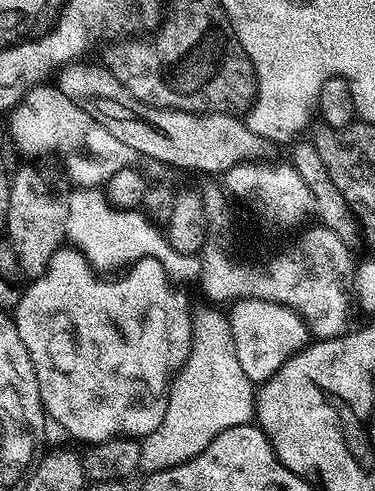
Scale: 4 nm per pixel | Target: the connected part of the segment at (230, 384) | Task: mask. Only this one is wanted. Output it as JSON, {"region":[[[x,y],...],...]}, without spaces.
{"region":[[[210,308],[214,310],[200,309],[195,313],[192,322],[192,351],[183,369],[179,374],[175,375],[172,380],[172,386],[168,390],[168,403],[166,404],[166,416],[162,420],[162,424],[158,428],[154,428],[154,432],[143,435],[140,442],[140,465],[145,471],[168,470],[172,466],[177,466],[183,462],[189,462],[194,456],[198,456],[210,444],[210,440],[214,440],[214,436],[222,436],[222,432],[226,432],[226,428],[234,428],[235,426],[247,426],[255,419],[256,416],[256,390],[254,384],[246,376],[246,372],[242,372],[242,363],[238,360],[238,352],[234,348],[234,336],[232,329],[228,323],[228,317],[225,311],[220,308]]]}

